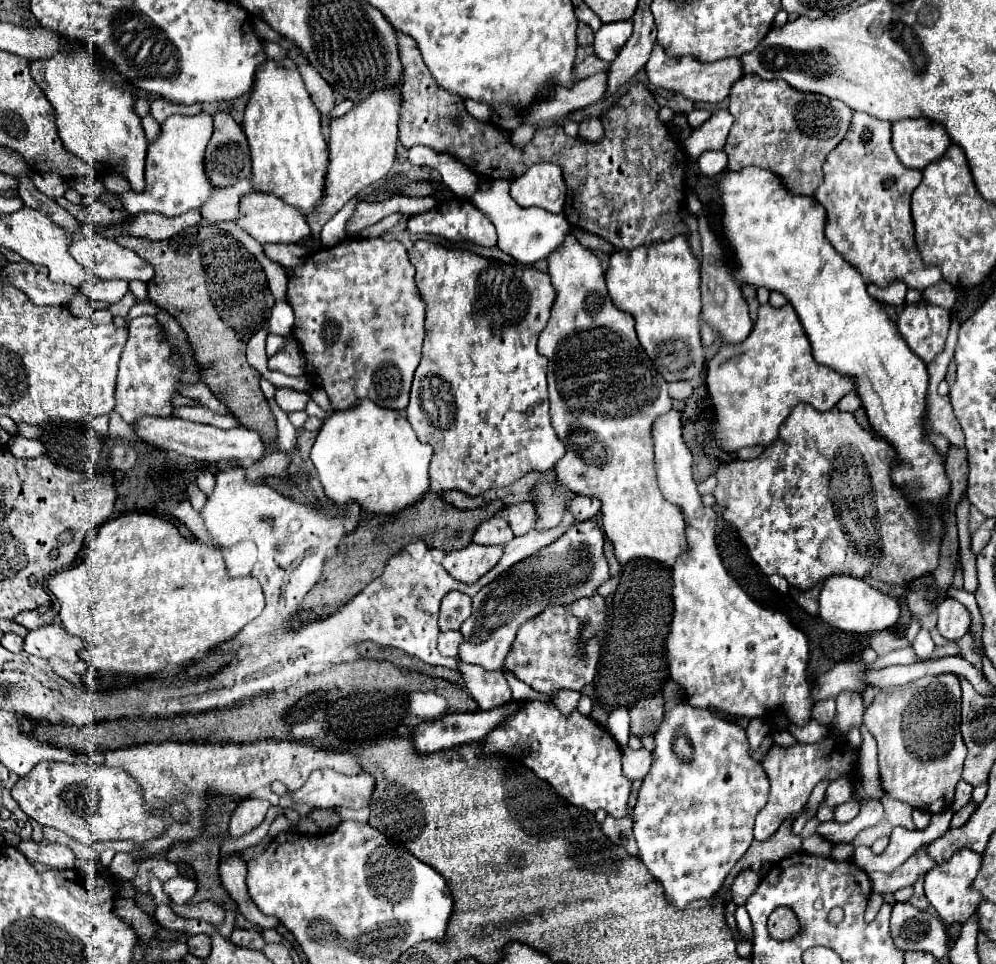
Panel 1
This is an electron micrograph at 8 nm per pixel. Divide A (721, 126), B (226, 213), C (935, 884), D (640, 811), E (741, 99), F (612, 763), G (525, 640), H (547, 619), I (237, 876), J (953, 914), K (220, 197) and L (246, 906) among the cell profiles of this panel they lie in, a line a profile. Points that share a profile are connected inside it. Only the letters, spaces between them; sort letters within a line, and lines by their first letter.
A
B K
C J
D
E
F
G H
I L

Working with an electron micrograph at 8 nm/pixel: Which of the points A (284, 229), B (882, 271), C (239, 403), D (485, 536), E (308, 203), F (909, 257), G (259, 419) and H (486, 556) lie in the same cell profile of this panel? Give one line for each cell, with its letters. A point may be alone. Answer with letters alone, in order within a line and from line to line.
A
B F
C G
D
E
H

